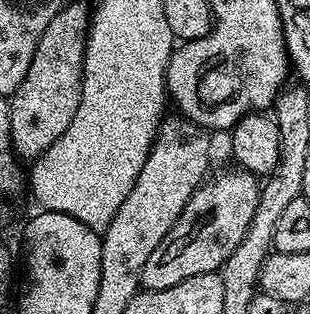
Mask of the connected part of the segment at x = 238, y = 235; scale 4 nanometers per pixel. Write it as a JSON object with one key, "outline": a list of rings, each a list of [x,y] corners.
{"outline":[[[232,168],[229,174],[220,174],[216,179],[197,186],[188,197],[184,211],[177,216],[170,232],[150,252],[146,265],[142,267],[140,284],[146,290],[165,290],[190,280],[190,276],[215,274],[229,256],[242,244],[254,212],[258,208],[261,183],[257,175],[240,168]]]}

